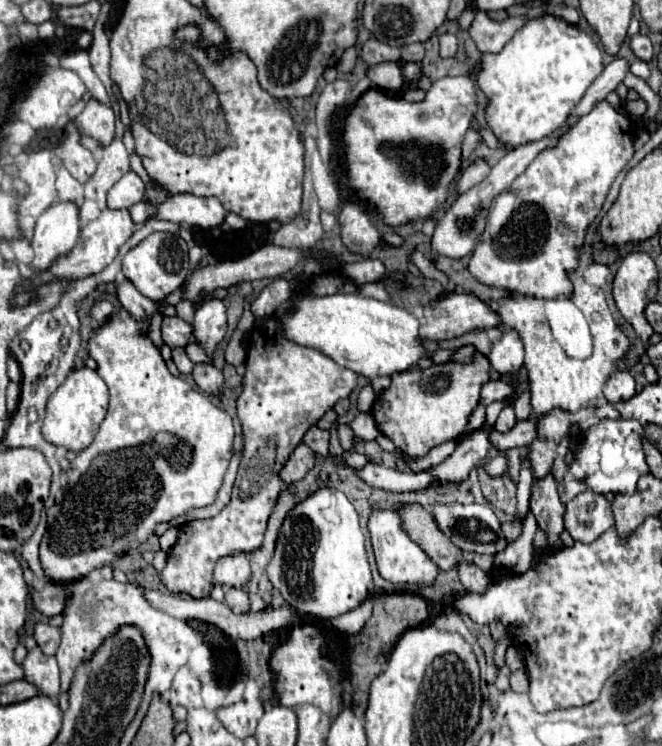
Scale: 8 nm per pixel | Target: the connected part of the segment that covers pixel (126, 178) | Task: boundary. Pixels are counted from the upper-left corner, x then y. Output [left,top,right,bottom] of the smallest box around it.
[108,170,146,210]

